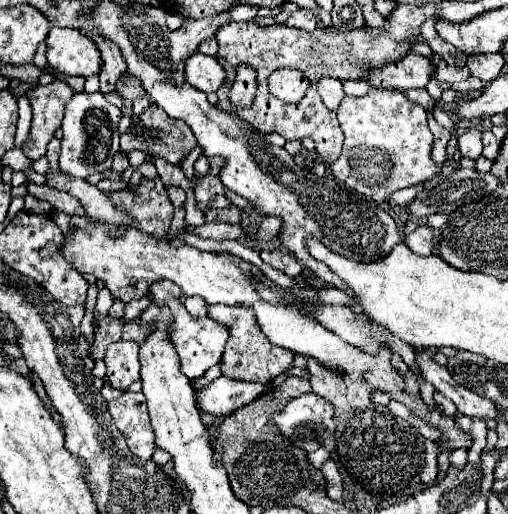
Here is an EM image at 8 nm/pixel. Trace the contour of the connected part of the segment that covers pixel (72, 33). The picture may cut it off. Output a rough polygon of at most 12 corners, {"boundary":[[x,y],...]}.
{"boundary":[[54,26],[46,38],[52,70],[98,76],[100,50],[76,28]]}

